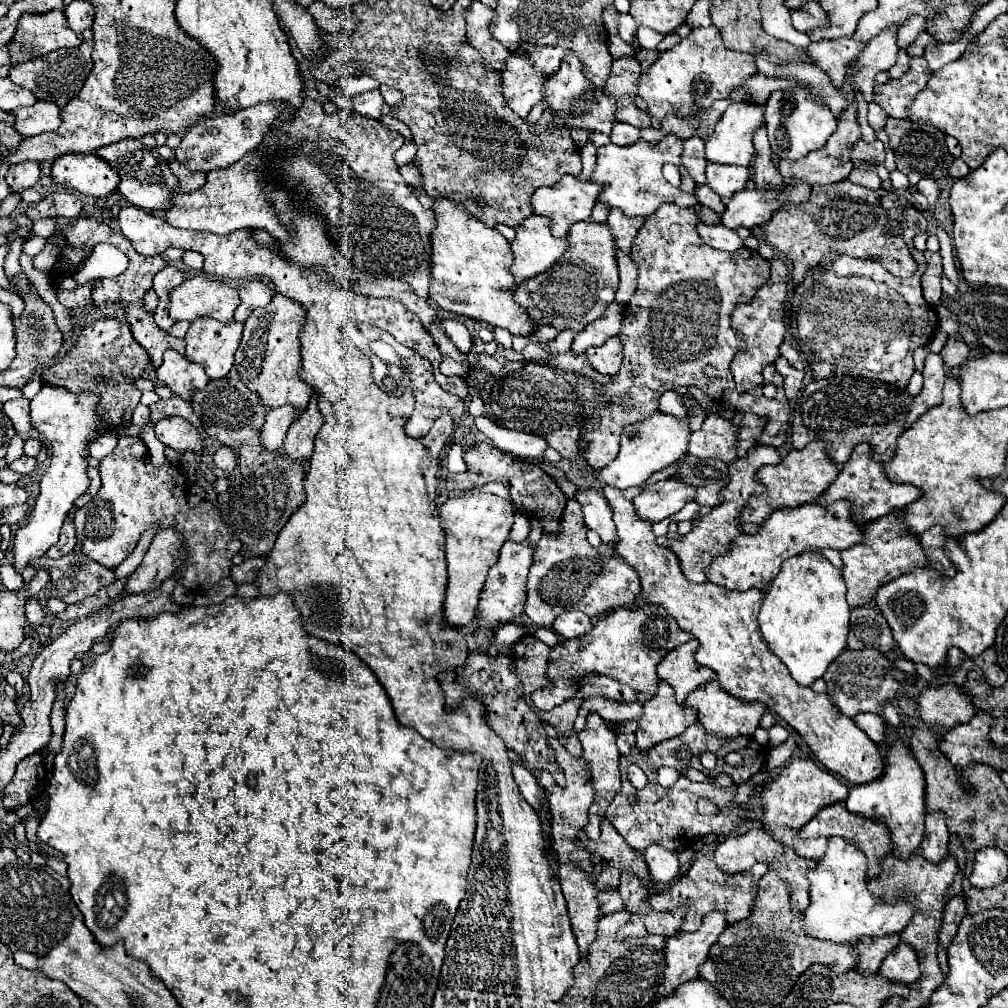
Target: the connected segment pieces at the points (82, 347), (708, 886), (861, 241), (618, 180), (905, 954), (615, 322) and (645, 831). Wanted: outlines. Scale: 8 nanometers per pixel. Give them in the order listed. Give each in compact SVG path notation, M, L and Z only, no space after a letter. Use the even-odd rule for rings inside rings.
M102 318L102 320L96 320L90 326L86 326L78 334L76 346L68 354L58 358L58 362L54 362L54 366L48 366L42 374L42 378L48 384L62 386L76 394L94 390L96 394L100 394L100 408L102 408L102 404L140 402L142 392L134 386L132 380L138 380L140 374L146 370L146 366L150 366L150 358L148 358L146 350L142 350L142 346L138 346L138 342L132 338L128 322L118 320L118 318ZM96 378L106 378L106 382L100 384L100 382L96 382Z
M702 856L698 858L692 868L688 870L686 876L682 876L680 880L672 882L668 886L666 892L662 892L658 898L656 894L648 898L652 910L674 910L678 906L686 906L686 914L684 914L684 922L682 922L682 932L692 932L700 926L700 920L708 914L708 912L724 912L726 914L726 922L728 924L734 924L734 922L740 922L744 918L750 916L750 902L754 902L756 898L756 888L758 888L758 880L768 872L770 868L764 864L764 862L758 862L754 864L750 870L742 872L742 874L734 874L734 876L726 876L722 874L716 866L714 866L714 860L708 858L708 856Z
M850 180L816 186L816 198L802 206L788 206L774 214L768 224L752 228L758 240L770 244L790 262L802 262L808 268L816 266L828 254L848 254L852 258L876 258L896 278L910 278L916 272L916 262L902 238L884 234L888 214L878 204L876 190L862 188Z
M664 136L654 146L650 146L642 140L632 146L624 146L624 148L616 146L616 144L600 146L598 154L596 154L596 168L594 168L592 176L588 178L590 182L598 182L604 186L602 192L598 194L596 202L600 202L608 208L618 208L628 218L632 218L632 216L646 218L660 206L660 202L678 204L678 206L694 206L696 204L694 194L686 194L662 178L662 166L666 162L680 166L680 156L682 156L682 140L674 138L674 136Z
M900 942L882 962L878 968L878 974L882 974L888 982L900 982L900 984L912 984L918 980L918 956L910 946Z
M610 304L606 314L592 322L582 334L578 334L572 342L572 352L584 354L586 348L603 345L609 337L617 336L620 332L620 322L622 322L622 306L620 304Z
M696 722L696 724L692 724L684 734L680 734L678 738L670 738L670 740L666 740L666 742L660 742L660 746L654 746L654 750L648 750L646 754L642 754L642 752L638 752L638 748L634 748L626 758L620 760L622 790L614 796L612 804L608 806L608 810L606 810L606 820L608 820L608 822L616 828L616 832L628 842L628 846L630 846L632 850L640 852L640 854L642 854L650 844L662 844L666 850L678 852L685 849L685 846L687 847L683 840L698 840L700 836L706 836L706 834L722 834L722 836L726 838L726 836L730 836L740 824L748 822L748 820L746 820L746 816L748 816L746 808L732 806L732 798L734 798L732 792L720 790L720 788L716 788L716 786L712 786L712 784L708 784L708 782L702 782L702 784L690 782L686 776L680 776L678 782L676 782L672 788L662 788L662 786L658 784L658 780L656 780L656 772L658 772L658 768L662 768L662 766L676 768L678 772L684 772L686 766L694 766L694 768L698 768L700 772L704 772L706 776L712 774L712 778L718 776L720 772L724 772L724 774L728 774L728 776L734 780L734 784L736 784L736 772L752 772L752 774L760 772L762 766L764 766L764 762L766 762L766 754L768 754L768 750L766 750L764 746L760 746L754 738L734 738L734 740L730 740L730 742L722 742L720 738L710 738L710 734L706 734L706 732L702 730L702 726L698 726L698 722ZM682 746L686 746L686 748L690 750L692 758L688 758L688 760L680 760L680 758L678 758L678 750L680 750ZM704 750L712 750L712 752L718 754L718 764L716 764L714 770L702 768L698 756L700 756L700 752L704 752ZM732 750L738 752L738 754L744 758L744 764L738 766L738 768L728 766L728 764L722 760L722 758L724 758L726 754L730 754ZM630 762L636 764L638 768L642 768L642 772L648 776L646 788L644 788L644 790L636 790L638 804L632 804L632 806L628 804L628 796L630 796L630 790L634 790L634 788L630 786L628 776L626 776L626 768L628 768ZM698 798L710 798L710 800L718 806L718 814L714 814L714 816L700 816L700 812L698 812L698 808L696 808L696 800L698 800Z

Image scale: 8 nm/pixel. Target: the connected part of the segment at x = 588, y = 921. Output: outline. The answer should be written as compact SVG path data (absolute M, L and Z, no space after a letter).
M560 864L558 866L558 880L562 886L562 894L568 906L570 926L576 936L580 956L586 956L588 944L596 938L600 902L598 890L594 886L592 876L584 874L574 864Z

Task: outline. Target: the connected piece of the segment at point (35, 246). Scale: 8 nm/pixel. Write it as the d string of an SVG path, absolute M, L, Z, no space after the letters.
M34 236L34 238L28 238L26 242L24 242L24 246L22 246L22 252L26 252L28 256L36 256L36 254L40 254L42 250L44 250L44 246L46 246L46 240L44 238L40 238L40 236Z

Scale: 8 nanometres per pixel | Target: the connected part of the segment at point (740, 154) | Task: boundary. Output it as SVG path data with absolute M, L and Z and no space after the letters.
M730 102L728 110L718 120L714 132L706 138L706 162L750 166L754 160L752 134L762 124L762 118L764 118L764 108L754 106L750 102Z

